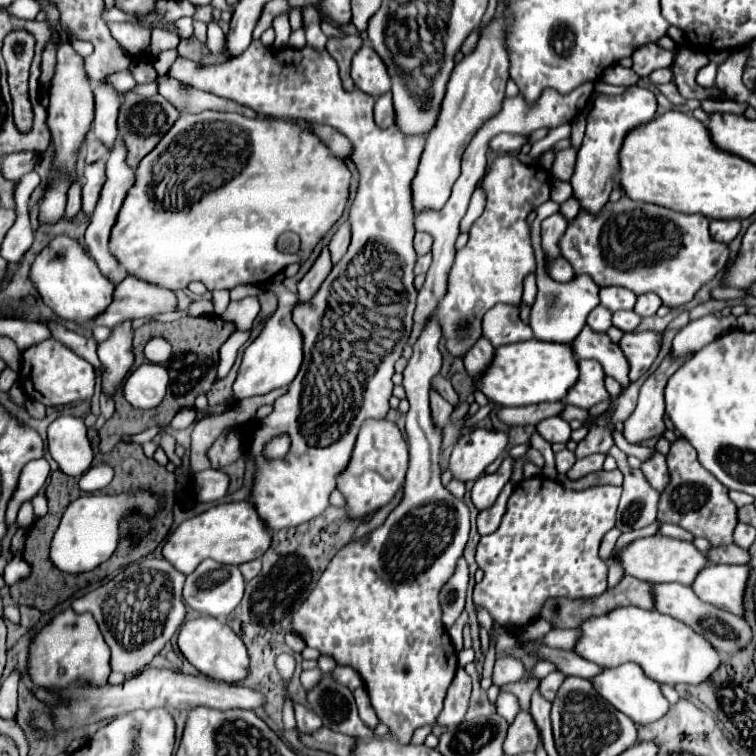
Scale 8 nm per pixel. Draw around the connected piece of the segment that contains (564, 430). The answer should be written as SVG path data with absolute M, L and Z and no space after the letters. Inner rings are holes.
M548 417L542 419L536 429L540 431L540 435L548 441L548 443L566 443L570 439L570 425L568 421L564 421L562 417Z

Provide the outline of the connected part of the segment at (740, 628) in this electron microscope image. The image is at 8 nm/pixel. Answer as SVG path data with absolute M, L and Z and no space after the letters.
M652 583L652 597L654 597L654 609L658 613L680 619L682 623L692 627L696 633L704 635L712 643L712 647L720 653L722 651L726 651L726 653L736 651L738 647L744 647L746 643L750 643L750 639L752 639L752 631L740 615L732 615L732 613L722 611L722 609L710 605L710 603L700 601L688 585L682 585L682 583Z

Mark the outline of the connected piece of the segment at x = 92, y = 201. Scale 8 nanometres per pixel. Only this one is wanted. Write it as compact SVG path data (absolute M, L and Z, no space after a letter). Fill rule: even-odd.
M104 159L88 165L84 169L84 181L82 181L82 213L86 217L92 215L94 207L96 207L96 201L100 197L100 189L104 185Z

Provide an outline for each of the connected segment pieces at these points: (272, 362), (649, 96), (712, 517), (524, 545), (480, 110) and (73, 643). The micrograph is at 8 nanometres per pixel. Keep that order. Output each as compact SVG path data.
M274 279L269 289L275 292L278 298L276 313L266 321L262 333L246 347L236 381L234 381L234 397L254 397L254 395L266 395L274 389L288 387L294 381L294 375L298 373L298 367L302 363L302 335L292 319L292 308L298 298L290 292L283 281Z
M630 87L632 91L624 91L622 95L600 95L594 101L594 107L588 113L588 127L582 141L582 147L578 151L576 159L576 173L570 179L570 185L574 189L572 197L578 199L580 209L586 213L598 213L606 203L608 195L614 187L614 175L618 175L618 151L622 147L622 137L626 131L648 123L656 117L656 95L652 91L646 91L644 87Z
M678 437L666 455L668 459L668 471L670 471L670 481L666 489L660 493L660 503L658 503L658 521L660 523L676 523L682 529L690 531L694 537L704 537L712 545L726 545L732 541L734 527L738 523L738 509L728 497L728 489L706 471L696 455L694 447L684 437Z
M544 475L520 481L508 499L508 509L498 531L482 537L476 547L476 563L484 571L484 579L474 587L474 603L486 607L492 619L506 629L520 629L538 617L538 611L548 597L586 599L606 591L608 565L598 557L598 547L602 537L616 523L620 493L622 489L612 485L570 491Z
M506 17L492 21L490 27L482 31L482 39L476 51L466 55L450 75L436 125L426 137L426 147L416 177L412 181L414 215L428 209L436 211L448 201L452 185L460 175L460 159L466 145L474 137L474 131L478 131L478 127L482 127L482 123L490 119L494 111L498 111L498 105L504 99L504 87L508 81L508 55L504 47L504 27L506 27Z
M74 609L60 611L36 633L28 647L28 675L36 687L66 689L70 683L90 683L94 687L102 687L106 685L110 671L110 649L90 613L76 615Z

